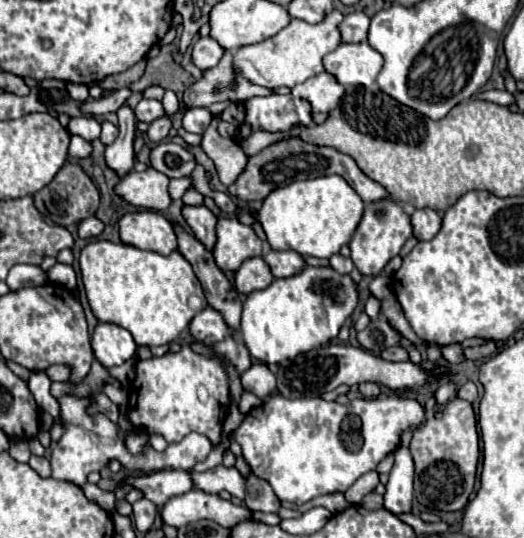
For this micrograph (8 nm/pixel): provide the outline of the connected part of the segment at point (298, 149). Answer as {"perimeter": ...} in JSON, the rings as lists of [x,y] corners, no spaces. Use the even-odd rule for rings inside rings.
{"perimeter":[[[297,137],[271,143],[261,153],[249,155],[247,167],[243,169],[243,173],[237,177],[237,181],[233,185],[229,185],[229,195],[237,197],[241,201],[263,201],[265,195],[269,195],[269,191],[273,191],[277,187],[283,187],[297,179],[315,179],[315,177],[323,177],[323,175],[341,175],[357,191],[357,195],[363,201],[377,201],[377,199],[387,197],[387,191],[379,183],[369,179],[357,167],[353,157],[349,157],[333,147],[319,147],[319,145],[305,143],[303,139],[297,139]]]}

